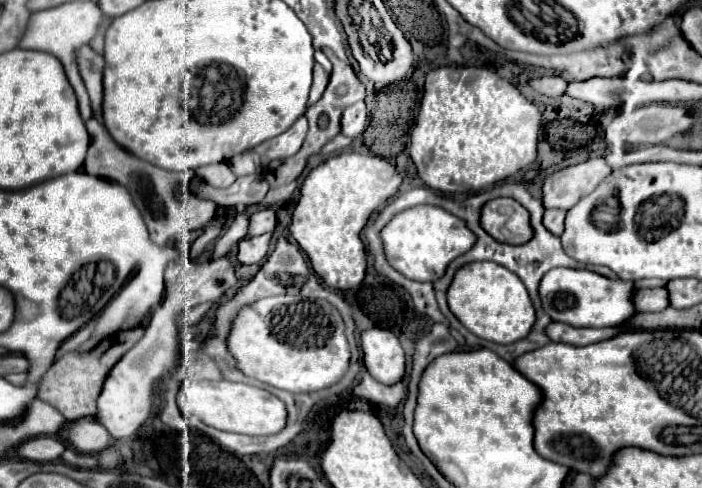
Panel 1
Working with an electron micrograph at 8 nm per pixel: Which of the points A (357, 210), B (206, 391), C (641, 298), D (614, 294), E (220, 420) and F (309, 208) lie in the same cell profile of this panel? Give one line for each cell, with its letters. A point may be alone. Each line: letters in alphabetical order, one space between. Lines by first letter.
A F
B E
C
D

